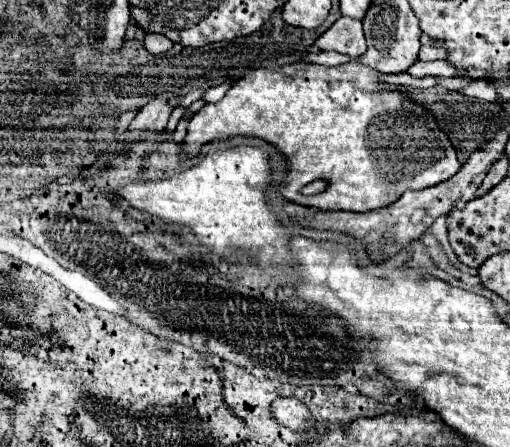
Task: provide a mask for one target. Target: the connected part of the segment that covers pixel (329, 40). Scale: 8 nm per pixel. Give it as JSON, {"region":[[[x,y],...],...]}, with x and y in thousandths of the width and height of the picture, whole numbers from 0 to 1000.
{"region":[[[667,36],[631,81],[620,85],[616,103],[624,103],[627,112],[655,112],[682,125],[710,125],[718,116],[710,49],[702,40]]]}

